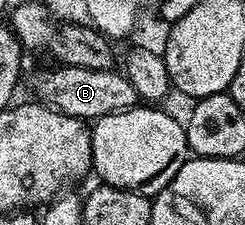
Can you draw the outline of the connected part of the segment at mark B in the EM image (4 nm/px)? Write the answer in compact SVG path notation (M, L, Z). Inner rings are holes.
M81 67L55 68L57 71L44 71L32 79L31 98L45 107L52 107L58 113L75 119L95 121L109 115L137 106L136 90L130 85L128 76L116 69L82 69Z

